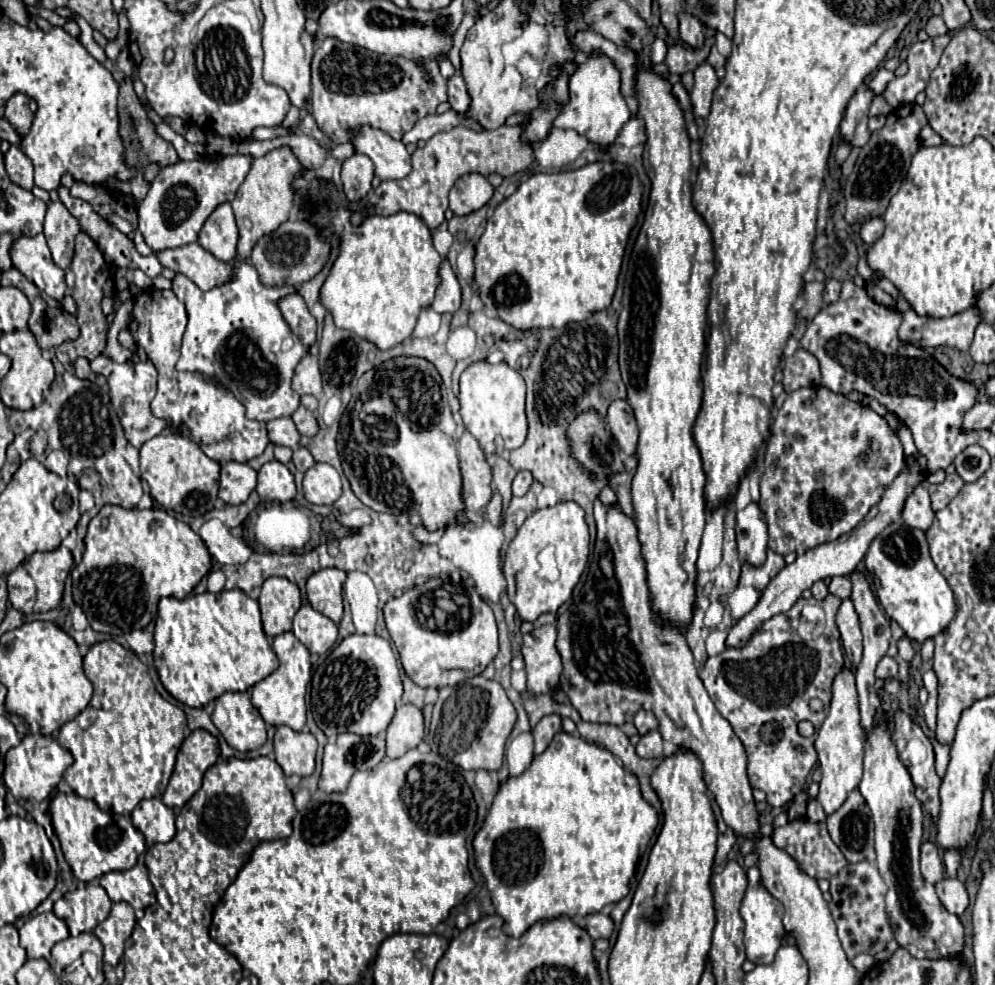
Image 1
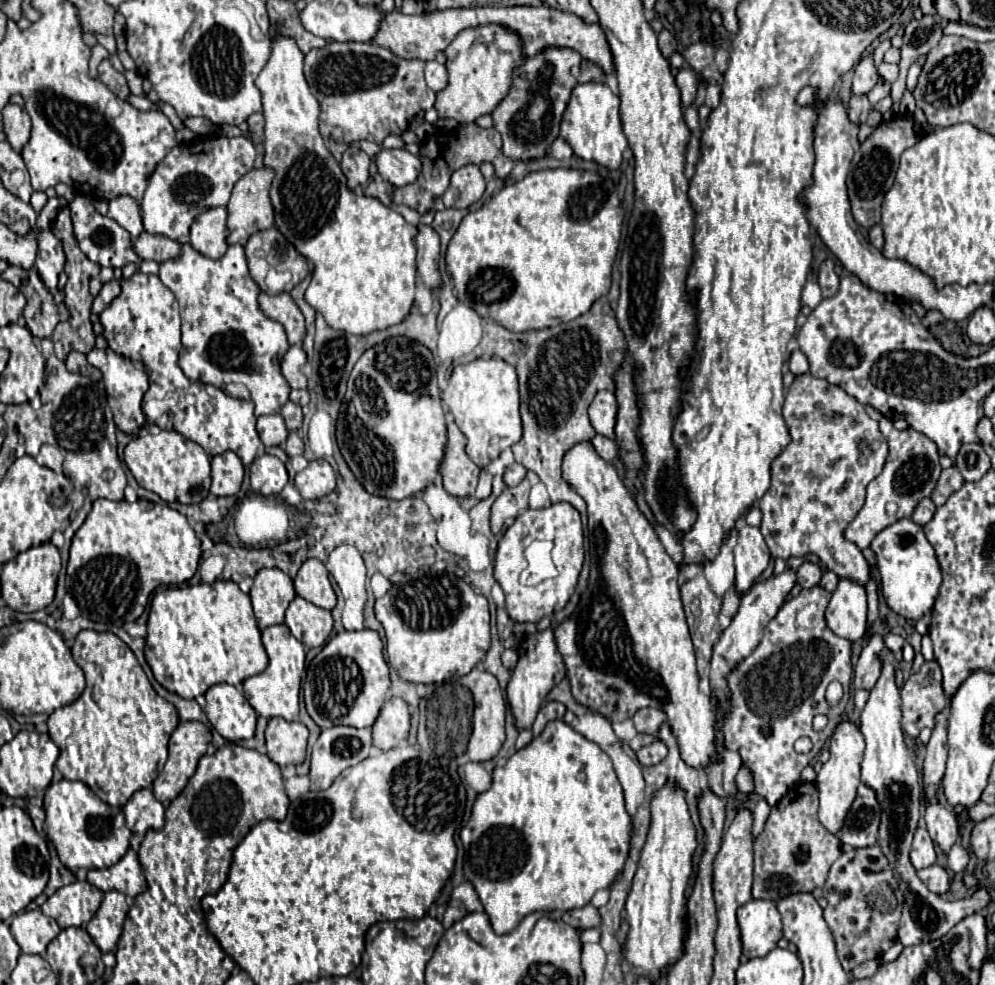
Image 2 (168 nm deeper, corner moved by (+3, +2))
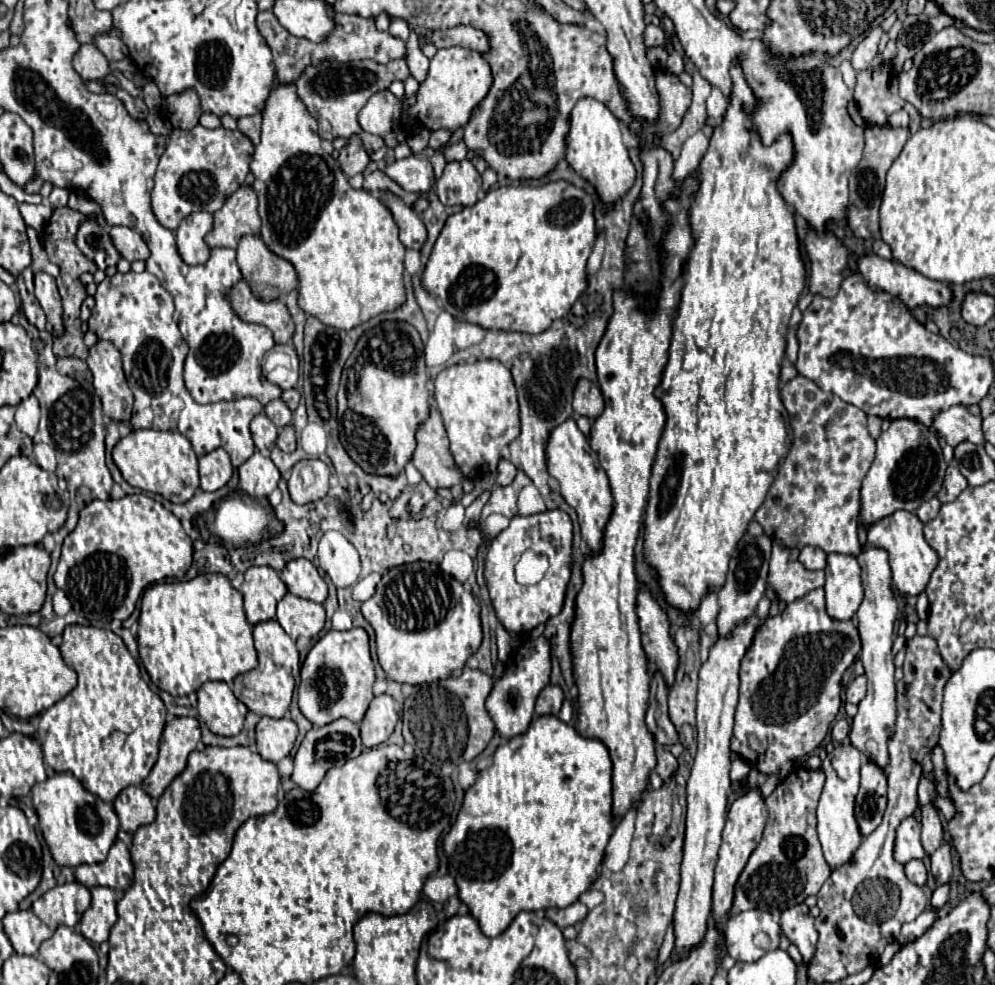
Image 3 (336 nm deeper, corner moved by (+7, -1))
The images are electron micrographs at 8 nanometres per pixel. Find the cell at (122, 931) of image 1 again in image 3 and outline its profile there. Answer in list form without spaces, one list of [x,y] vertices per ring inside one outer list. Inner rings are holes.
[[[91,887],[91,905],[83,913],[79,921],[79,929],[85,939],[89,939],[95,947],[109,937],[109,929],[117,921],[117,895],[109,887]]]

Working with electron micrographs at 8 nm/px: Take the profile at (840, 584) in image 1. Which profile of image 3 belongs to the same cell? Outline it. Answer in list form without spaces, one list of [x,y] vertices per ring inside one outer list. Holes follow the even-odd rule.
[[[773,541],[773,555],[769,563],[769,585],[775,591],[775,595],[791,603],[791,589],[797,595],[807,595],[809,591],[823,587],[825,583],[825,573],[823,571],[809,571],[801,565],[791,565],[789,559],[789,549]]]

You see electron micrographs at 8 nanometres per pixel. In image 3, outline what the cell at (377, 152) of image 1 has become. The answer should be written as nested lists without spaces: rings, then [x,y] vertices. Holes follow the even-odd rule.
[[[415,155],[387,165],[385,173],[393,181],[397,181],[405,191],[413,193],[427,193],[435,185],[435,175],[429,159],[421,159]]]

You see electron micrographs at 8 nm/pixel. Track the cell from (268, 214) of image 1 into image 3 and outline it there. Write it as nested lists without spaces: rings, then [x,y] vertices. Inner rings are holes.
[[[251,187],[237,189],[225,205],[213,215],[213,229],[205,235],[209,247],[237,247],[243,235],[257,235],[261,219],[257,213],[257,195]]]

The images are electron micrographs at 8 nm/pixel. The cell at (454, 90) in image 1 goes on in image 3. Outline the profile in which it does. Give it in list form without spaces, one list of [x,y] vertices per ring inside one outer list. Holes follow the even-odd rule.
[[[414,31],[410,32],[409,39],[407,39],[407,55],[405,55],[407,67],[411,71],[411,75],[421,83],[425,79],[425,73],[429,69],[429,59],[421,53],[419,47],[419,37],[415,35]]]

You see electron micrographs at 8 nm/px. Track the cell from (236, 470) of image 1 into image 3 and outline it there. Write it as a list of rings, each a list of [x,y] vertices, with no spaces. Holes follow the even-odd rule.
[[[215,449],[199,459],[199,479],[203,491],[221,489],[233,475],[233,465],[225,449]]]

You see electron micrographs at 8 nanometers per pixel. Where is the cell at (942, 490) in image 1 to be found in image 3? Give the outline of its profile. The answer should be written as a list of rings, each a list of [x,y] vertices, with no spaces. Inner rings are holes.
[[[951,463],[949,469],[947,469],[947,475],[945,475],[943,487],[941,487],[941,491],[937,493],[937,499],[939,499],[941,503],[955,501],[957,495],[959,495],[961,491],[965,491],[967,487],[969,487],[969,485],[967,485],[967,479],[961,475],[961,471],[957,469],[957,465]]]

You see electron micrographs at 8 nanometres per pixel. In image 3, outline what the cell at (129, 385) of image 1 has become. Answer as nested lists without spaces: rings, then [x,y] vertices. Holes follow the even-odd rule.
[[[97,341],[89,349],[87,365],[93,373],[93,387],[103,403],[103,413],[113,421],[129,421],[133,393],[125,385],[121,353],[111,341]]]

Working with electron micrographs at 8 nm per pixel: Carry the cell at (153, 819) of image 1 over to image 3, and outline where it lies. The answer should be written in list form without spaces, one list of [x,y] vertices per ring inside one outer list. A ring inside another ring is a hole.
[[[125,787],[113,801],[113,807],[119,817],[119,827],[127,833],[135,833],[141,825],[153,823],[155,817],[155,805],[141,787]]]

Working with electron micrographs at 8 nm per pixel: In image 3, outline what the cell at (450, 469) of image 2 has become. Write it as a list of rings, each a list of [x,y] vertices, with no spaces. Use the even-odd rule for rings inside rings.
[[[431,409],[429,417],[417,427],[417,447],[411,457],[411,463],[419,469],[423,479],[433,489],[439,489],[439,487],[449,489],[463,479],[461,473],[457,473],[457,465],[453,465],[453,457],[449,457],[449,439],[445,437],[445,427],[441,425],[441,415],[437,413],[437,409]]]

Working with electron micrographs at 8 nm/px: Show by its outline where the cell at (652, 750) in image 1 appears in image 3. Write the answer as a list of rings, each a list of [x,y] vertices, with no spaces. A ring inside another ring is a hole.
[[[661,751],[657,755],[657,767],[651,773],[651,787],[659,789],[665,785],[667,779],[671,779],[677,771],[677,757],[673,757],[669,751]]]

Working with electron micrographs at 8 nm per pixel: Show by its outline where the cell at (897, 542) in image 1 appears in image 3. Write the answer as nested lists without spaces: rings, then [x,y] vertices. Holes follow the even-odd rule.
[[[895,511],[875,523],[869,525],[869,535],[867,539],[873,541],[873,545],[881,545],[889,553],[889,563],[893,571],[893,585],[901,595],[919,595],[927,581],[931,571],[937,567],[937,551],[925,541],[923,537],[923,521],[911,513],[911,511]]]

